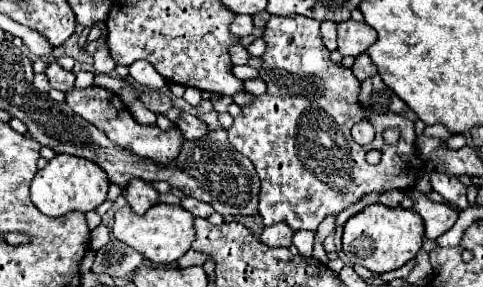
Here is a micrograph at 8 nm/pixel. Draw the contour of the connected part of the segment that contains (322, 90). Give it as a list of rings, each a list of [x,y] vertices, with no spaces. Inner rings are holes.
[[[272,16],[266,24],[264,32],[266,40],[266,52],[262,56],[262,70],[260,76],[268,84],[268,92],[264,96],[258,96],[252,104],[242,106],[242,114],[234,118],[232,128],[228,130],[230,144],[248,160],[254,164],[258,176],[260,176],[260,202],[258,212],[262,216],[264,226],[286,222],[294,230],[312,230],[316,232],[318,224],[328,214],[338,214],[352,202],[358,202],[368,192],[386,192],[386,190],[406,190],[416,184],[420,178],[420,170],[424,168],[424,162],[414,156],[414,122],[400,116],[378,116],[368,118],[368,122],[374,126],[376,136],[370,144],[360,146],[350,136],[350,128],[364,118],[364,112],[358,104],[358,92],[360,82],[352,74],[352,70],[344,70],[342,66],[336,66],[330,60],[330,52],[322,44],[320,36],[320,22],[306,18],[306,16]],[[388,126],[400,128],[400,142],[394,146],[386,146],[382,142],[382,132]],[[368,150],[382,150],[382,160],[372,166],[366,162]]]

